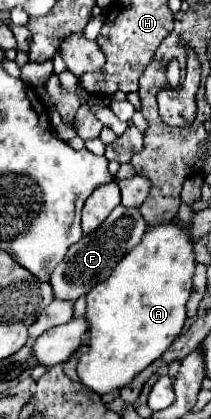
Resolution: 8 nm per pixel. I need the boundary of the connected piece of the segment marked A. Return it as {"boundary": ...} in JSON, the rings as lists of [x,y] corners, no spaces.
{"boundary":[[[159,223],[151,225],[143,241],[127,251],[123,259],[117,263],[113,273],[107,281],[97,283],[87,293],[87,323],[89,323],[89,353],[81,355],[77,365],[77,375],[85,387],[91,391],[103,395],[113,389],[121,389],[131,379],[141,373],[147,365],[151,365],[155,359],[163,355],[163,351],[181,335],[187,309],[185,303],[191,295],[193,285],[193,273],[195,273],[195,255],[193,255],[193,241],[189,239],[189,233],[179,227],[177,223]]]}

